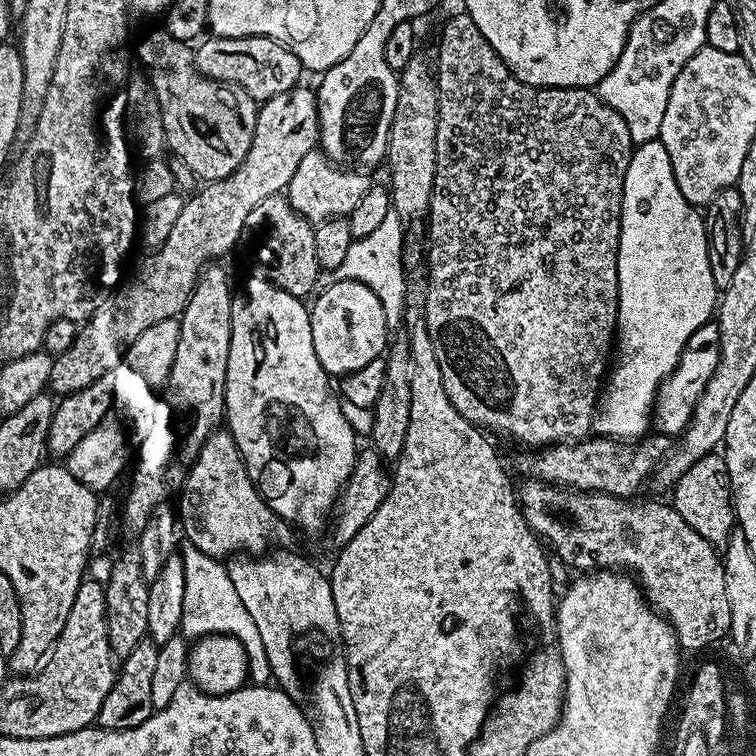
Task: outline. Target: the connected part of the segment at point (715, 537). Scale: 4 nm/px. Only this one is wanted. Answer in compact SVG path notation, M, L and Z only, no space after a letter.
M723 455L698 458L698 462L694 462L694 466L690 466L690 470L686 470L686 474L678 478L675 488L671 489L670 503L678 514L682 514L682 518L686 518L686 526L690 526L690 530L702 534L702 538L706 538L706 542L713 544L717 550L723 549L737 527L730 474Z

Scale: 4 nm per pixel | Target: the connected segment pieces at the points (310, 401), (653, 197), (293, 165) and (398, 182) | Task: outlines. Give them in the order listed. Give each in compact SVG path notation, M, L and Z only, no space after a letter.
M263 274L250 277L241 288L239 285L232 298L224 415L227 431L238 442L246 470L270 510L297 529L323 533L340 490L356 465L358 437L350 422L346 422L344 404L328 371L318 362L318 354L314 354L312 318L309 305L304 303L301 297L286 294Z
M659 138L635 145L630 166L626 166L620 211L618 290L620 301L616 315L614 367L607 373L606 383L596 401L592 432L600 438L636 442L647 437L644 435L648 428L650 432L651 409L656 401L656 392L662 381L668 379L678 366L690 334L709 323L718 308L718 289L714 274L710 274L705 217L697 205L682 198L682 190L678 190L678 182L674 182L670 154L666 154L666 146L662 146Z
M297 86L282 94L274 94L274 98L259 105L254 126L254 142L250 142L250 150L242 166L238 166L238 170L234 170L234 174L226 178L205 183L204 189L194 193L192 197L189 195L182 206L182 214L178 214L163 244L149 251L149 256L142 257L133 266L132 273L129 276L127 273L119 287L111 294L105 295L104 301L96 307L94 314L79 325L70 350L55 357L50 366L48 388L57 397L69 396L72 392L90 386L90 382L98 382L102 374L115 372L118 362L138 338L138 334L142 334L142 330L154 326L154 322L177 319L186 302L190 302L190 294L205 267L224 258L220 256L226 255L236 243L241 243L246 226L246 214L250 214L250 210L254 210L254 206L258 206L262 198L281 195L287 189L290 178L294 178L294 170L298 170L298 165L302 162L302 157L310 154L310 150L317 148L320 142L320 115L316 105L316 93L311 87L304 87Z
M423 54L410 58L406 70L398 73L400 89L398 106L394 106L394 118L390 122L386 169L392 179L392 210L405 222L416 220L427 213L432 201L432 187L436 177L436 131L440 98L436 90L433 65Z

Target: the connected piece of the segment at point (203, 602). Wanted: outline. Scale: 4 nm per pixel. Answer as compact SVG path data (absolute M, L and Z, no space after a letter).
M187 542L179 545L178 555L182 558L182 570L186 570L186 595L182 598L180 632L192 638L209 634L227 634L238 638L238 642L242 642L246 650L251 683L256 686L267 685L272 671L268 665L266 650L262 646L262 638L258 635L258 626L254 626L254 618L246 614L246 606L242 606L242 598L238 598L234 582L230 582L227 567L217 557L202 554L198 546Z

